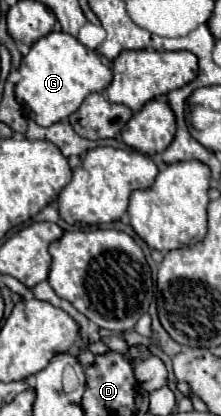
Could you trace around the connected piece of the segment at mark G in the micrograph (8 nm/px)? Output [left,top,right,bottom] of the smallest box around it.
[16,31,112,127]

